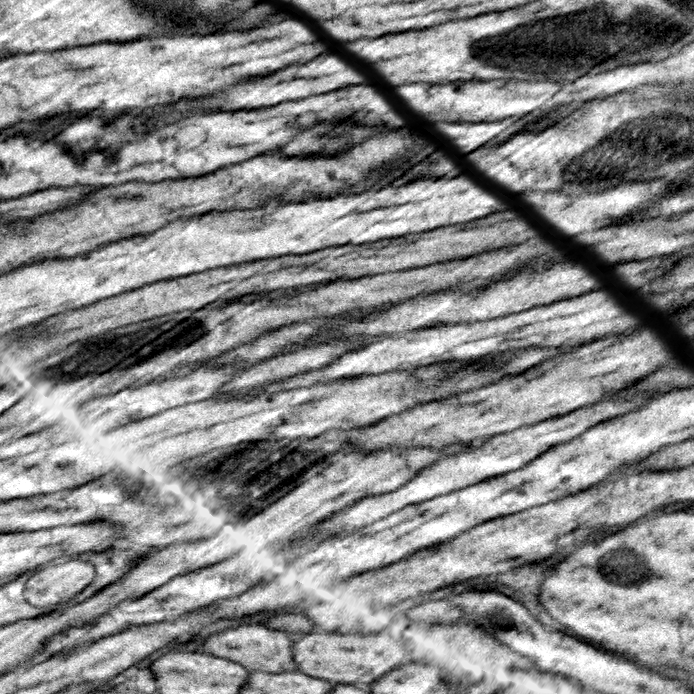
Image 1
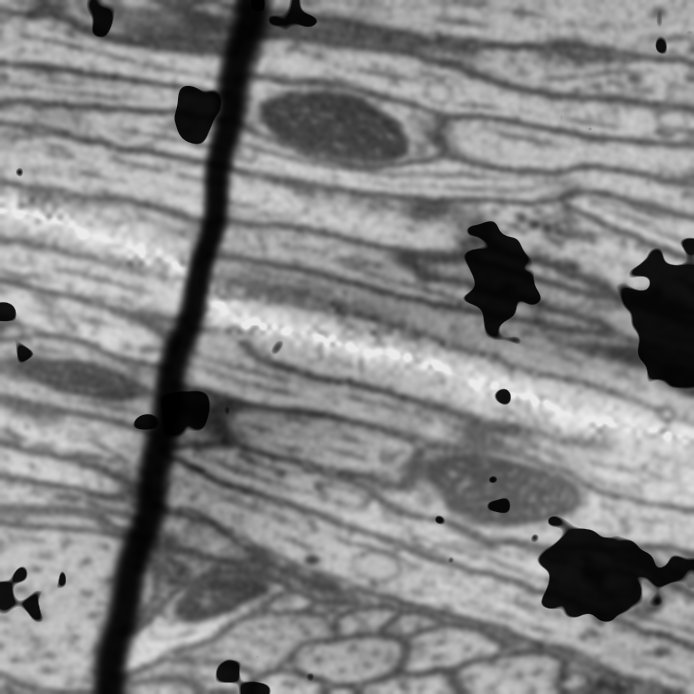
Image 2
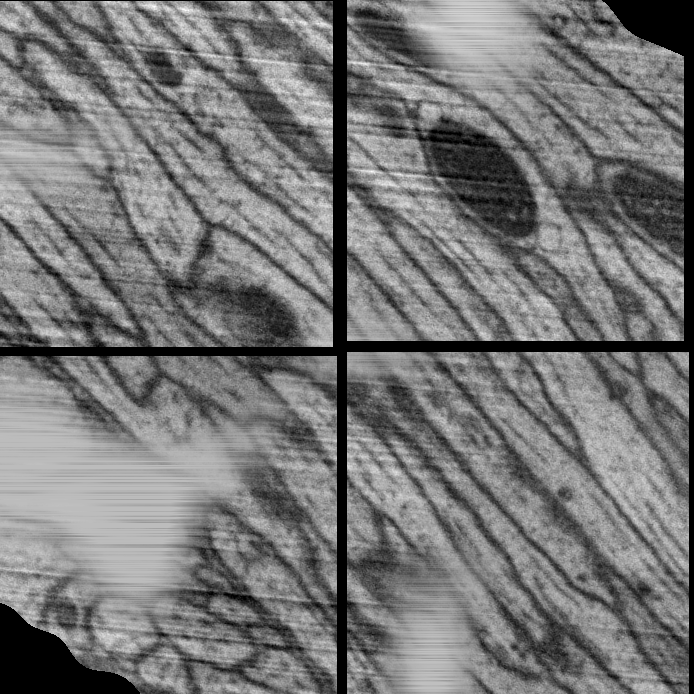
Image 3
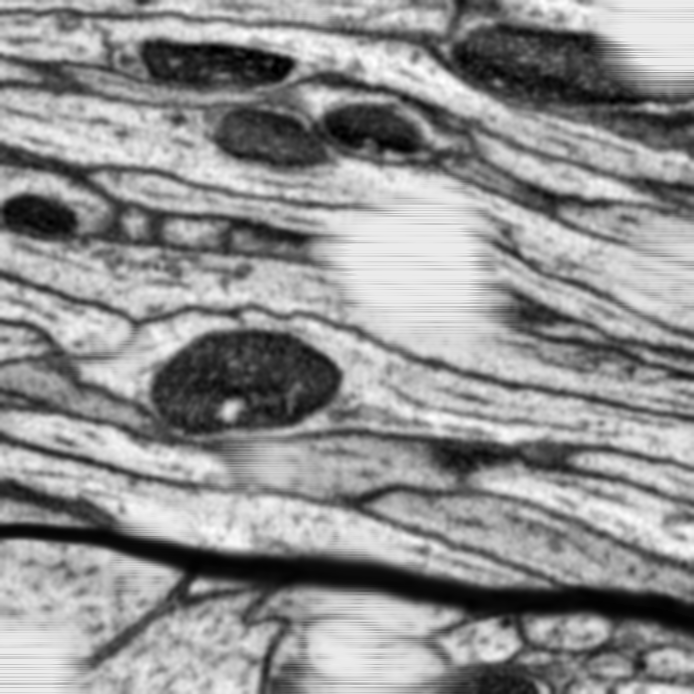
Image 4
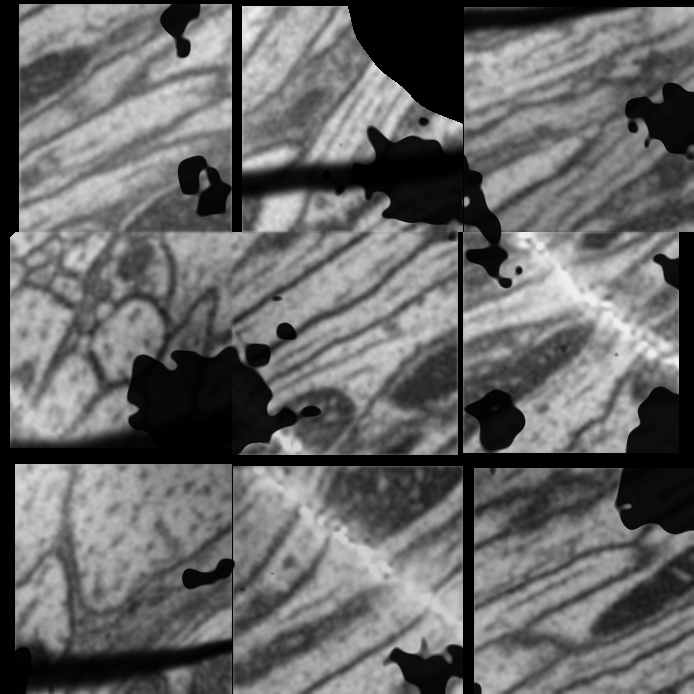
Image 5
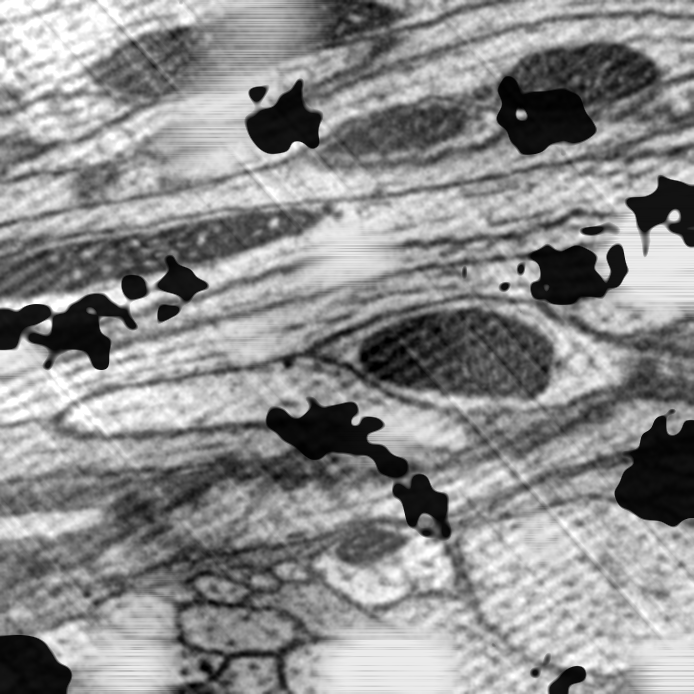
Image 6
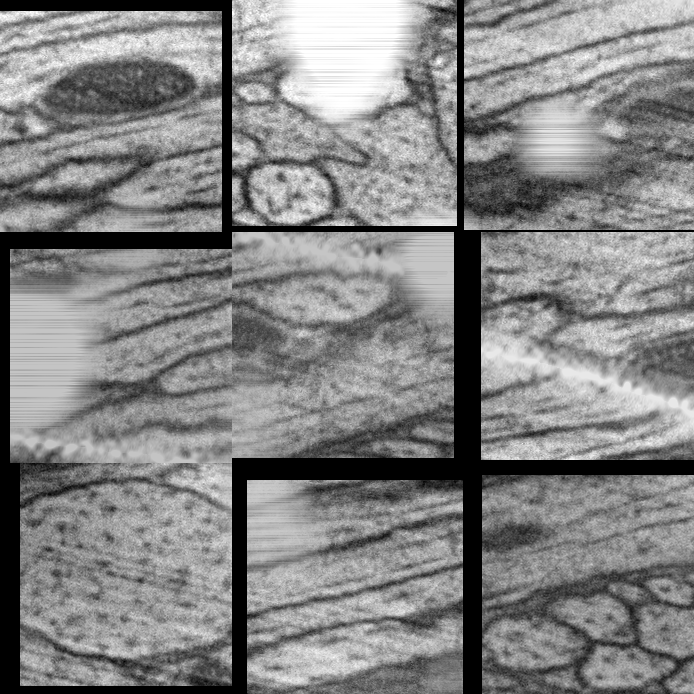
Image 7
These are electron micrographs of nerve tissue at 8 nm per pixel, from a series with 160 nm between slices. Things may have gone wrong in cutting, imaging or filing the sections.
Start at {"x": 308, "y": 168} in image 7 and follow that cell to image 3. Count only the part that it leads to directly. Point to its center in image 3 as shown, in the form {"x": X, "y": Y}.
{"x": 123, "y": 628}

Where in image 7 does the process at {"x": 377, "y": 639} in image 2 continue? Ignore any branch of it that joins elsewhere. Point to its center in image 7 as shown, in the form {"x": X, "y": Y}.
{"x": 682, "y": 634}

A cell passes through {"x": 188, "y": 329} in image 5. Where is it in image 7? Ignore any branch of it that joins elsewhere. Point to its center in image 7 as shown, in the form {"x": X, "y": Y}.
{"x": 285, "y": 134}

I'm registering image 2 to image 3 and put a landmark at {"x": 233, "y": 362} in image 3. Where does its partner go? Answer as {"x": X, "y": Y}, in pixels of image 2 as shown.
{"x": 245, "y": 408}

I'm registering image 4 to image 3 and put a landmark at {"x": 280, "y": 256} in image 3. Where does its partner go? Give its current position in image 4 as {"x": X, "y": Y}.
{"x": 252, "y": 310}

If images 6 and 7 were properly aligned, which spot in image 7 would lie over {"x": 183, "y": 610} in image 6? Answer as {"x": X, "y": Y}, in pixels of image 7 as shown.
{"x": 654, "y": 620}

